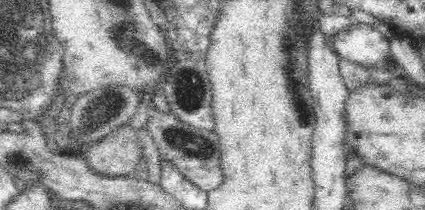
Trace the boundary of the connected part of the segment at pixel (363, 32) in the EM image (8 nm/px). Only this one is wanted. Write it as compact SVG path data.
M366 23L339 31L331 44L340 59L345 58L363 67L383 66L384 59L390 54L388 40Z

